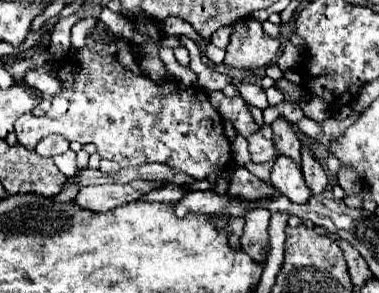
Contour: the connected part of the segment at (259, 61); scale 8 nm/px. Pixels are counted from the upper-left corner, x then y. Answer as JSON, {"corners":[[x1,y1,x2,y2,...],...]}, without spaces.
{"corners":[[252,16,238,18,226,48,224,68,228,70,256,70,272,62,280,50,280,42,264,34,262,24]]}

